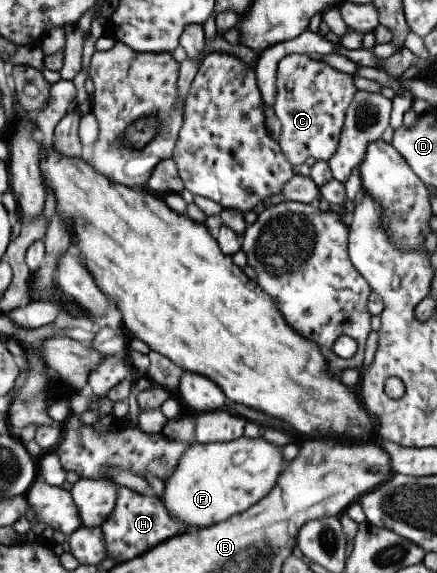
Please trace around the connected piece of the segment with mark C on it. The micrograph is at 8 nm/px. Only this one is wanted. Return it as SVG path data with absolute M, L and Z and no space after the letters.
M288 53L278 61L274 88L276 93L271 107L280 122L276 142L288 163L297 166L308 156L327 162L336 152L345 110L357 90L353 74L339 72L321 59Z

